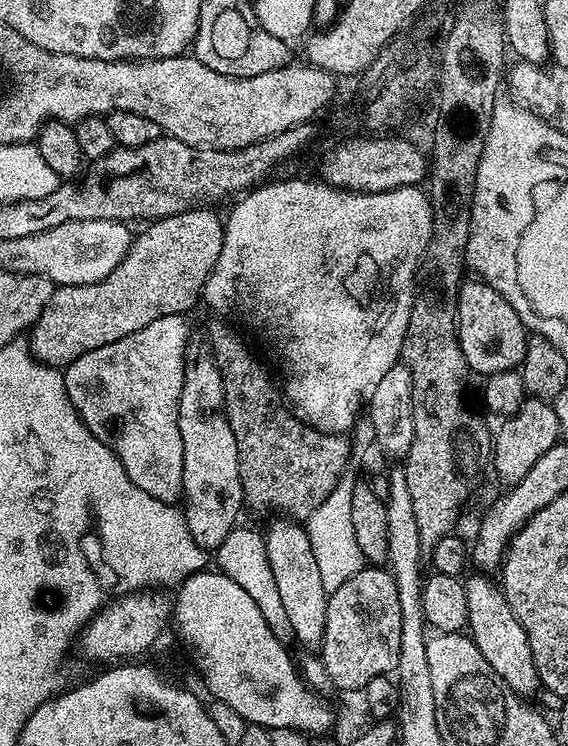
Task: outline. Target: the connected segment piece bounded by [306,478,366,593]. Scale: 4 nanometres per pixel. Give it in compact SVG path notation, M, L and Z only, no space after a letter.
M341 479L334 490L330 490L326 502L322 502L322 506L314 510L314 514L306 517L310 550L314 550L314 562L318 562L318 574L322 577L322 586L327 593L338 590L347 579L353 578L366 567L362 550L358 550L358 542L354 539L354 525L350 522L353 487L353 481Z

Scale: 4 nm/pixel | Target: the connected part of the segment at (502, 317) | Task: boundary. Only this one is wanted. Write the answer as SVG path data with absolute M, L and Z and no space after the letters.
M468 278L460 285L456 299L456 333L469 369L480 378L498 374L502 370L519 369L524 363L529 331L518 318L514 306L479 278Z

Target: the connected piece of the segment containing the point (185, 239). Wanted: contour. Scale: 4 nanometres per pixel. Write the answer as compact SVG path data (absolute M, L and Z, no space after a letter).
M197 206L186 212L179 212L173 216L167 216L161 220L153 220L147 225L148 232L144 232L135 237L132 246L126 258L117 268L114 269L106 278L102 278L93 284L62 284L53 287L52 297L47 306L42 310L42 314L36 320L30 329L30 335L27 337L26 343L32 350L32 355L42 363L48 364L51 368L65 369L69 364L73 364L78 358L82 358L82 354L86 354L90 350L98 350L98 346L110 346L110 342L118 342L122 338L126 338L130 334L134 334L138 330L142 330L146 326L150 326L150 322L158 322L158 318L166 318L167 316L184 316L197 303L201 303L204 295L204 287L206 286L206 278L210 278L210 274L214 270L214 266L218 262L218 254L222 254L222 242L224 241L224 220L216 217L211 212L211 207Z

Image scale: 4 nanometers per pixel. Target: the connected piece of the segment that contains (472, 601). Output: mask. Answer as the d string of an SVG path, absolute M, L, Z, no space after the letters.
M488 574L469 575L464 580L466 592L466 610L468 611L467 635L475 642L494 672L502 678L510 690L523 698L531 698L542 685L538 678L538 670L534 666L534 658L530 654L530 642L526 638L526 630L522 630L522 622L514 618L514 610L506 602L504 589Z

